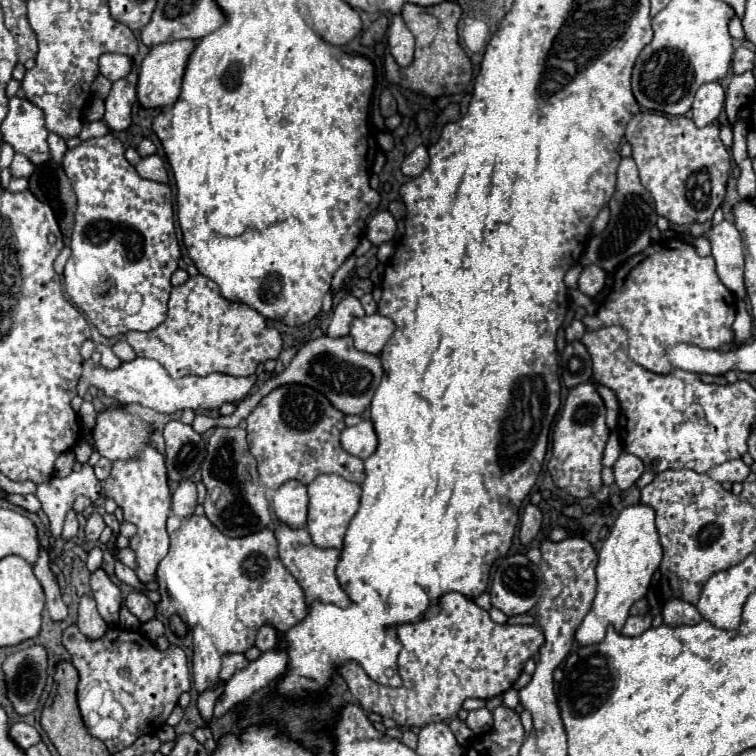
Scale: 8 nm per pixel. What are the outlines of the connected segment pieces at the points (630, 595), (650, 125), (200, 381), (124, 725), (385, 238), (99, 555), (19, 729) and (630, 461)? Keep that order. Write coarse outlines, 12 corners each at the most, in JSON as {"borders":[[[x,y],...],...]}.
{"borders":[[[624,508],[598,552],[580,646],[620,632],[662,546],[654,510]],[[640,112],[626,140],[672,224],[708,222],[732,157],[716,122]],[[150,358],[84,382],[122,404],[164,414],[240,402],[256,376],[174,380]],[[110,628],[62,644],[110,754],[156,734],[190,670],[180,646]],[[388,210],[370,218],[366,238],[374,246],[390,242],[396,220]],[[93,548],[87,557],[87,568],[94,572],[102,565],[103,552]],[[26,722],[10,724],[8,734],[22,750],[40,742],[38,730]],[[622,452],[612,466],[616,486],[625,491],[644,472],[638,456]]]}

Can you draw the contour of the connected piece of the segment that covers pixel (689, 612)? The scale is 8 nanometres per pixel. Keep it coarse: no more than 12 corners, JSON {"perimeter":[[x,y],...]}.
{"perimeter":[[672,598],[662,608],[666,626],[698,624],[696,606]]}

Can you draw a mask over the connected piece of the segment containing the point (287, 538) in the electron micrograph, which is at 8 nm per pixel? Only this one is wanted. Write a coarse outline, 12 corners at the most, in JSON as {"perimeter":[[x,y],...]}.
{"perimeter":[[304,528],[276,530],[278,556],[312,602],[352,604],[336,578],[340,550]]}

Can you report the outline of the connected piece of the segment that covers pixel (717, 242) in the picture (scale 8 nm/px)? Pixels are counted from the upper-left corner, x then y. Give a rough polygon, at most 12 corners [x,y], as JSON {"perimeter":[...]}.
{"perimeter":[[722,220],[704,234],[720,280],[744,298],[744,248]]}

